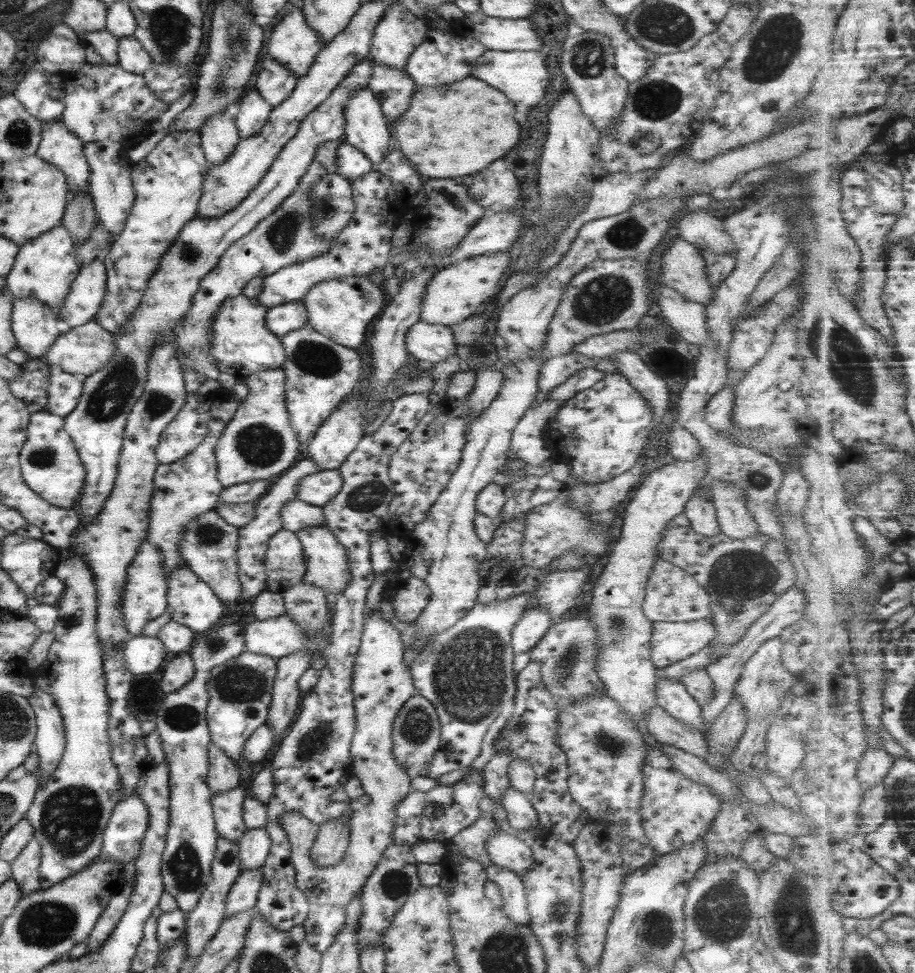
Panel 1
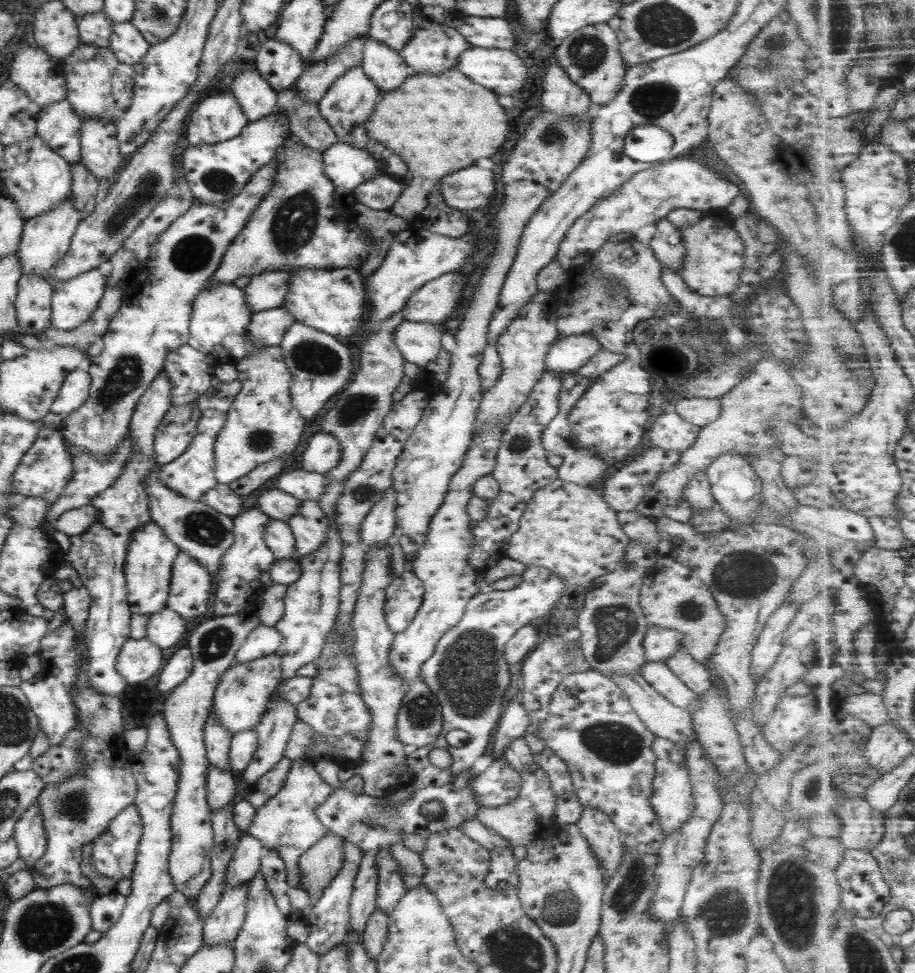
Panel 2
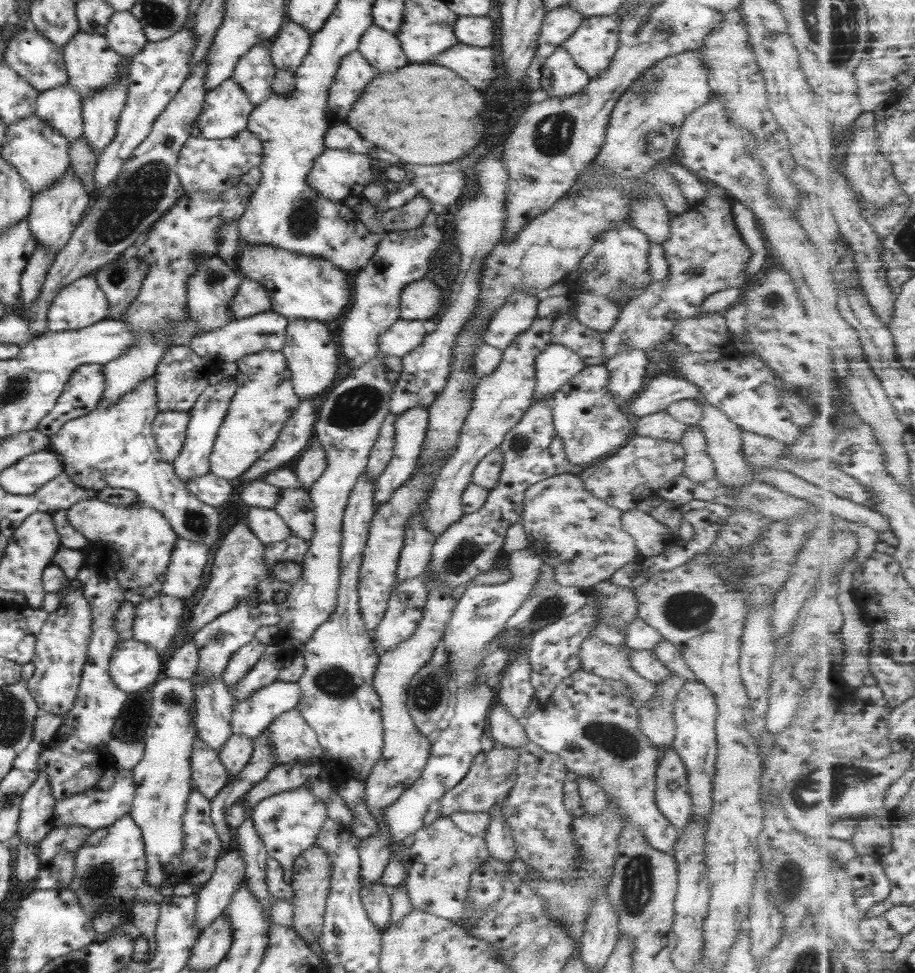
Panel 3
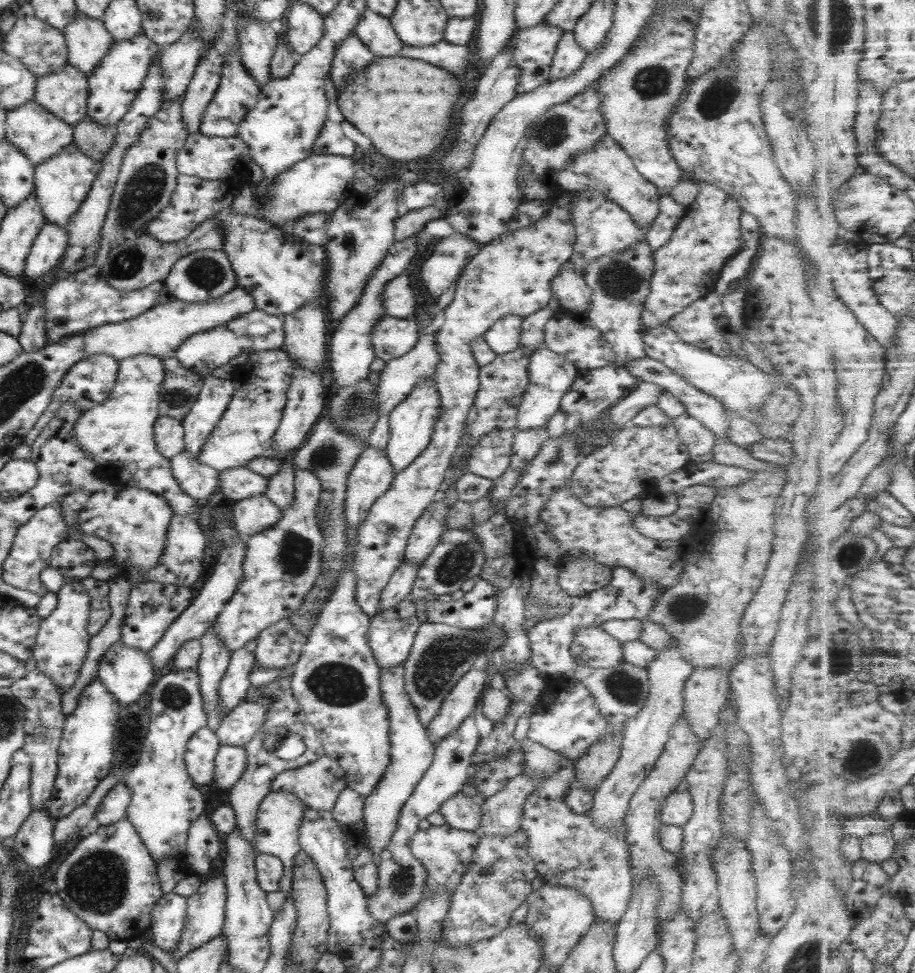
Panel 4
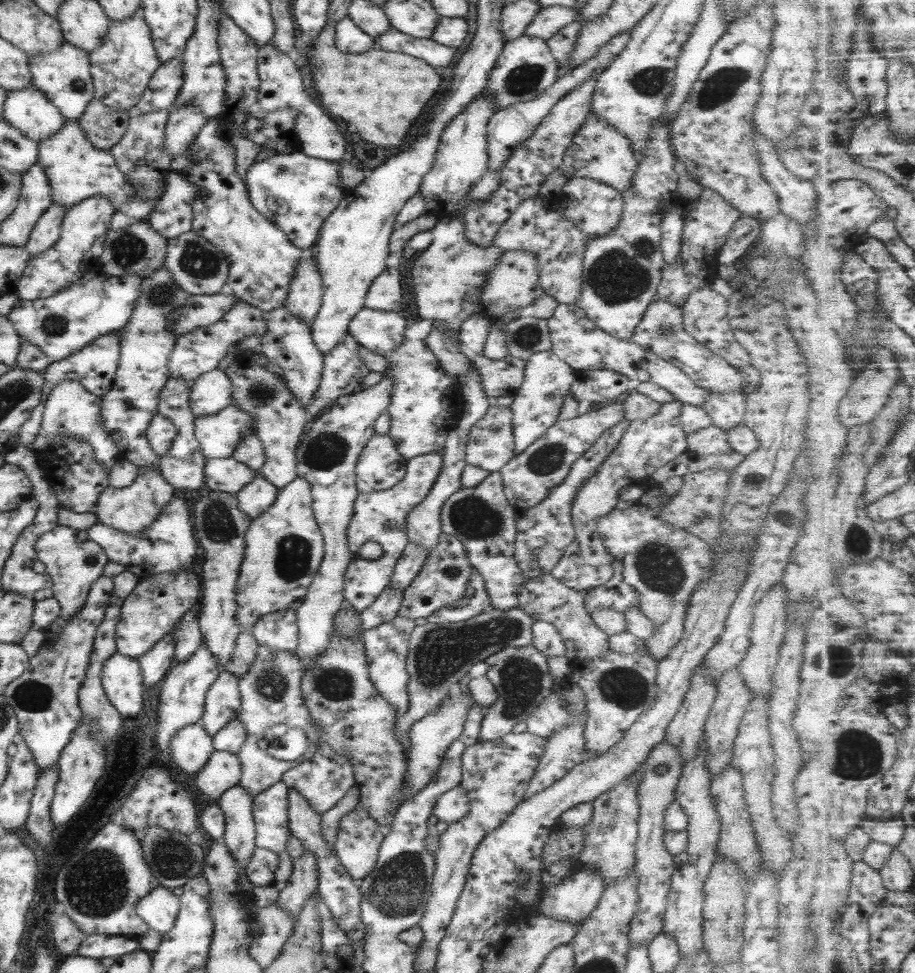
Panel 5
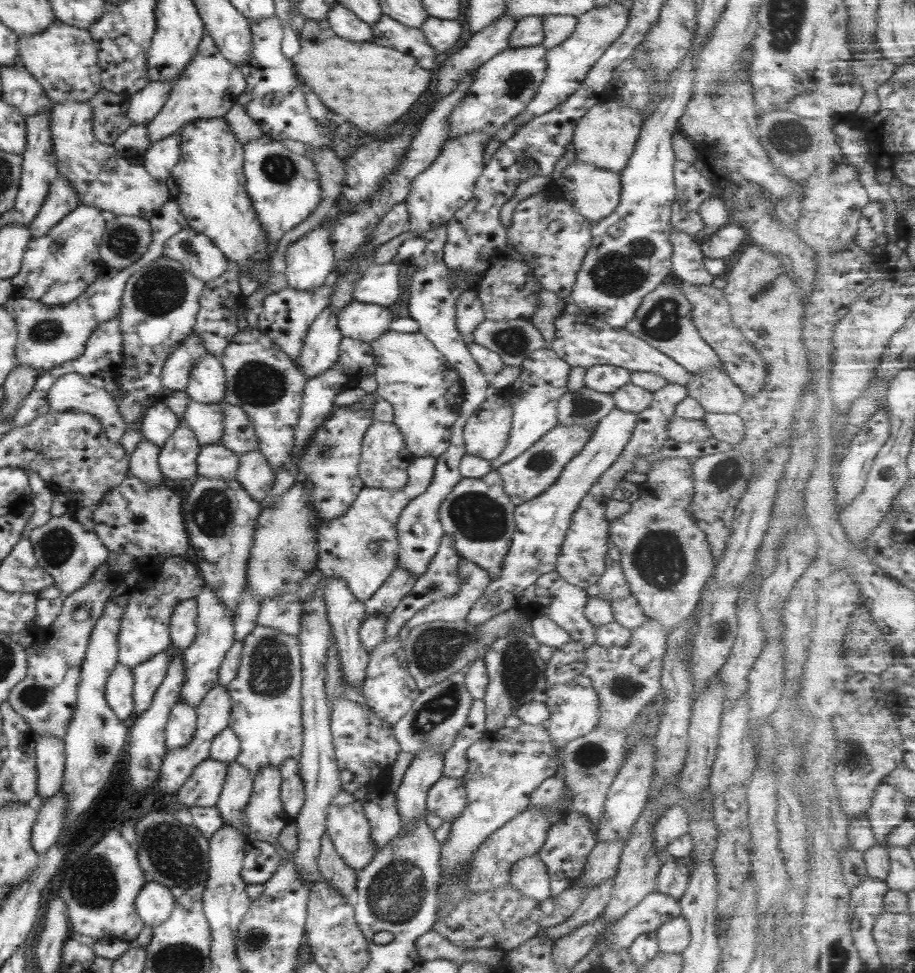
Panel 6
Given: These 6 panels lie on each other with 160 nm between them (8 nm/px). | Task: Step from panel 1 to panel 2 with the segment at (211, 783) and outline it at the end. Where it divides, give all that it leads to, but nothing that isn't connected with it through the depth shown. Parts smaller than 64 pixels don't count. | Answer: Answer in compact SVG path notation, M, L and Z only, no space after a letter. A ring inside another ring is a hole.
M212 707L203 727L203 744L208 764L219 771L231 771L227 762L230 738L228 732L219 724Z

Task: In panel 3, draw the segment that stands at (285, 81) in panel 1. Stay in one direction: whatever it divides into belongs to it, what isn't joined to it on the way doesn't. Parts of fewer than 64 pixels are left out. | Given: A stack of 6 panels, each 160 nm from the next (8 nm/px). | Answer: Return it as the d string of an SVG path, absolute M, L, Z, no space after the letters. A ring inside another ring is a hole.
M289 20L283 22L276 36L267 45L270 63L275 69L294 72L307 54L311 35L294 22Z

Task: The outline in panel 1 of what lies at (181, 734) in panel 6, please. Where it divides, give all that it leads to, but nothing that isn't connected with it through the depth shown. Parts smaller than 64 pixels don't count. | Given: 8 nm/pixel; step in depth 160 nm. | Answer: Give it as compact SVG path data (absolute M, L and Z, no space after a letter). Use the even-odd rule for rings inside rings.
M237 786L231 791L211 795L209 800L216 834L227 841L233 841L235 844L247 830L241 822L241 804L244 799L243 788Z

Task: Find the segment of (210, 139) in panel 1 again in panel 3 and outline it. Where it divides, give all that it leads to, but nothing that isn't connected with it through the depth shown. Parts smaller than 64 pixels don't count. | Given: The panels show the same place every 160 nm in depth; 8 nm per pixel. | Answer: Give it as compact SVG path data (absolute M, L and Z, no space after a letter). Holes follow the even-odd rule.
M230 78L206 92L190 136L206 139L229 138L246 128L252 104Z

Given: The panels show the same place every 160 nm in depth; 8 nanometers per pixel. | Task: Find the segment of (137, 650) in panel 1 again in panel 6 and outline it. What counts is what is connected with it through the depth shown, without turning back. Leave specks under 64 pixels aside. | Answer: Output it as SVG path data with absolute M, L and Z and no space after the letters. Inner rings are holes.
M117 663L108 674L104 695L105 702L113 714L124 723L130 721L134 712L132 686L133 677L130 668Z

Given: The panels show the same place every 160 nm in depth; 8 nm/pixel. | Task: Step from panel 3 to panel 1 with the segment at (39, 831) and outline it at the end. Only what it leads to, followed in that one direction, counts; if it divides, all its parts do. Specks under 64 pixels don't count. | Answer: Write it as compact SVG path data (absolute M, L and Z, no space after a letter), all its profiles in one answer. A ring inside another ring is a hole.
M31 837L31 841L27 843L19 854L10 862L11 876L21 892L21 899L27 897L29 892L39 890L38 866L40 863L40 846Z

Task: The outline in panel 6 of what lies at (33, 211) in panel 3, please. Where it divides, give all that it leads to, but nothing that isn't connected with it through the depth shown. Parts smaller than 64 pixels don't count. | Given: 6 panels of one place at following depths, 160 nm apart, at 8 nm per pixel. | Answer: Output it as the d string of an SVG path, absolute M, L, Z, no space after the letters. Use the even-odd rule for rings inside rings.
M88 100L57 102L50 108L49 140L56 158L57 174L68 180L81 204L147 221L154 210L170 199L168 188L164 182L153 178L142 164L129 164L127 159L115 154L112 146L94 137L91 109Z

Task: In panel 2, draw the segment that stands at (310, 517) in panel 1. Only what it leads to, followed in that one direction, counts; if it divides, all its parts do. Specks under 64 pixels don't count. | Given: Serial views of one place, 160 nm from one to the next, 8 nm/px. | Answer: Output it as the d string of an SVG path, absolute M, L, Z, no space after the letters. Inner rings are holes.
M275 487L259 493L255 508L259 509L267 518L287 522L297 512L299 505L300 500Z

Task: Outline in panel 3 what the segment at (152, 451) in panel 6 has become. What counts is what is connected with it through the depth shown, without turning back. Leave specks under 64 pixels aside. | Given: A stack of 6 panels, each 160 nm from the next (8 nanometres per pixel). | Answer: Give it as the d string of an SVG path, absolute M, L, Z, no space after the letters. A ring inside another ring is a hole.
M93 496L66 508L66 519L87 540L114 547L121 565L121 574L116 574L115 578L123 591L124 600L135 606L138 602L149 600L160 593L170 554L177 539L160 512L139 501L122 506L107 504Z

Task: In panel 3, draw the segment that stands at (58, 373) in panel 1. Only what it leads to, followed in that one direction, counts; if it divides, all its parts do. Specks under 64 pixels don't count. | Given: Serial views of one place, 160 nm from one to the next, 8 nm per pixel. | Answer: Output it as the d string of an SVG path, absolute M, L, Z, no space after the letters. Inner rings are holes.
M81 364L65 381L62 393L53 408L41 418L35 430L46 437L73 418L80 418L96 408L104 389L104 376L100 364Z

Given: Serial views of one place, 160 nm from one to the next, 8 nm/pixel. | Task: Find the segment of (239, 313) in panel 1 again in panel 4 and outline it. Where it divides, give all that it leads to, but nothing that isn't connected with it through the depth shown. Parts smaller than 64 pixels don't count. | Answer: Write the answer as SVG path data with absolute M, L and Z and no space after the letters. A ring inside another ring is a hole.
M194 250L178 258L162 281L171 296L183 302L205 302L221 297L235 286L235 275L222 250Z

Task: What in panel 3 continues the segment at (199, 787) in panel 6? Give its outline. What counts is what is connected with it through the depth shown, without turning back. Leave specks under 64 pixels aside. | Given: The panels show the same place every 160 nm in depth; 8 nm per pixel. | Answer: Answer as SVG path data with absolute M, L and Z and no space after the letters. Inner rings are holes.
M232 734L218 750L218 760L226 773L233 778L249 761L252 753L252 743L249 737L242 734Z

